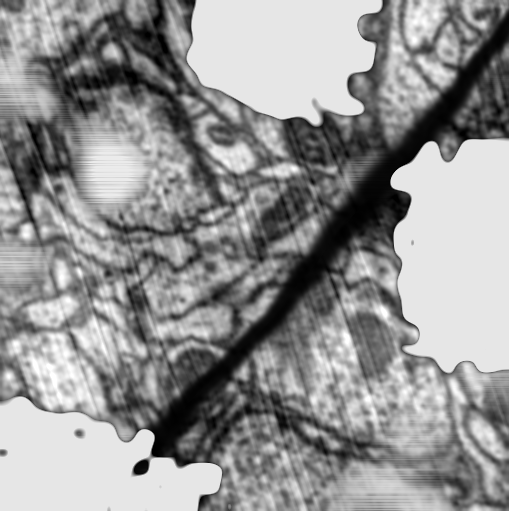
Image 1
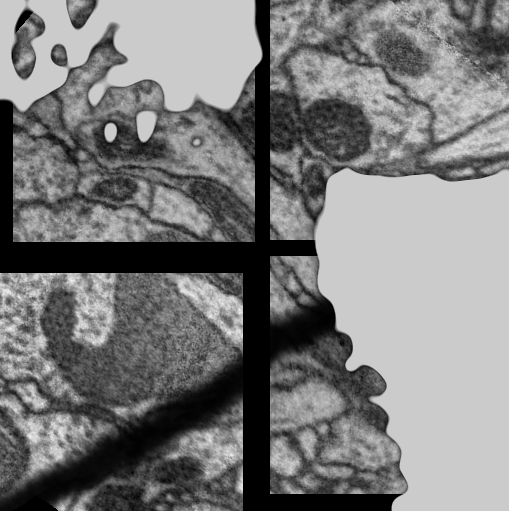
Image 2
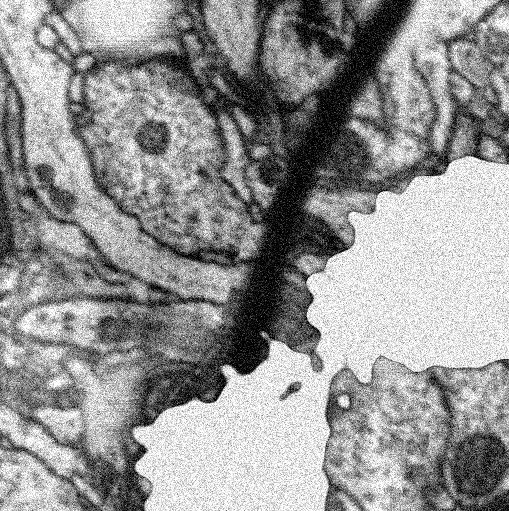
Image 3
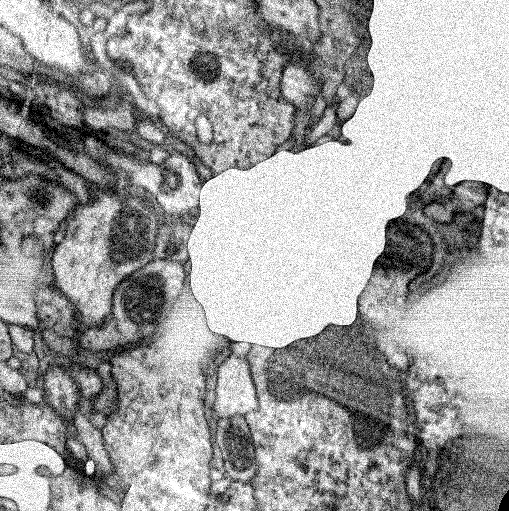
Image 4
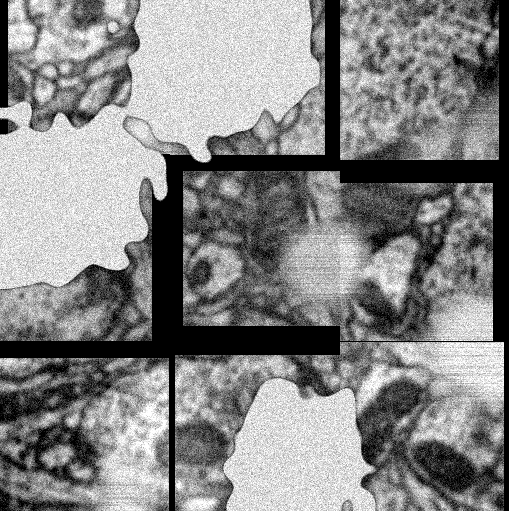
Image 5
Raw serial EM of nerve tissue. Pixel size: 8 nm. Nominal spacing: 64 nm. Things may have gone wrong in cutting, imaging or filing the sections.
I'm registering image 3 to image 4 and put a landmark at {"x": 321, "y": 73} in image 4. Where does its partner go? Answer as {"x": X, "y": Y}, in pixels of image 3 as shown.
{"x": 94, "y": 237}

